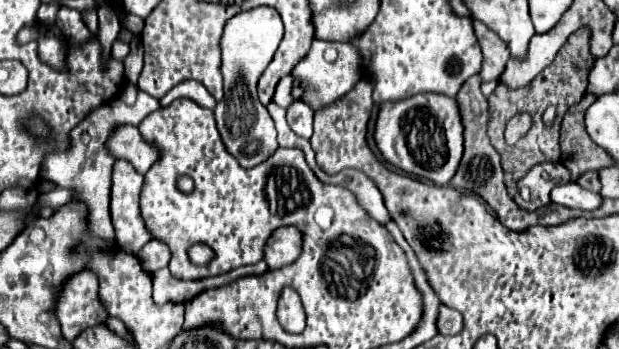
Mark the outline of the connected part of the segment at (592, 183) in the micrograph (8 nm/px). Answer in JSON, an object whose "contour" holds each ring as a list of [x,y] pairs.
{"contour":[[[590,170],[590,172],[584,172],[577,180],[577,183],[592,192],[600,192],[600,180],[598,180],[598,172]]]}

